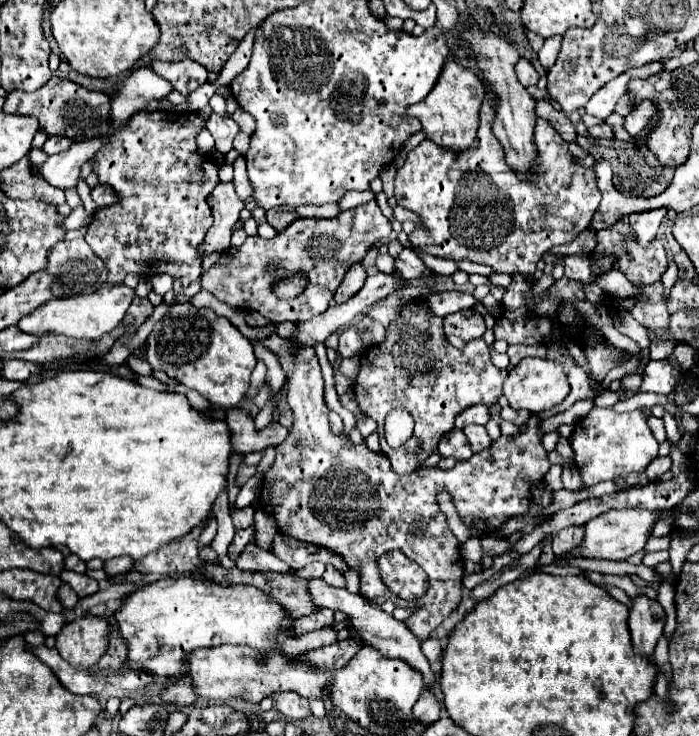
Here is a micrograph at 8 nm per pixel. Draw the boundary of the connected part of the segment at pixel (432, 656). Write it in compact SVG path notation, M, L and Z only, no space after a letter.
M430 637L430 639L426 639L422 643L422 651L424 651L424 655L426 655L426 659L430 663L436 663L440 659L440 655L442 655L442 647L440 647L438 639L434 639L434 637Z

